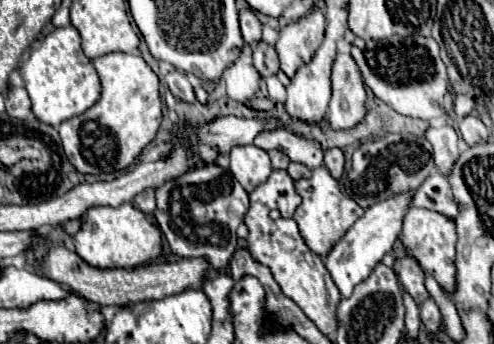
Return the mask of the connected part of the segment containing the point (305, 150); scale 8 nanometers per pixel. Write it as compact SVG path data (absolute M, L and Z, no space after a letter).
M273 130L273 132L263 132L255 138L255 146L263 148L263 150L281 150L283 154L287 154L293 162L301 162L307 168L315 170L319 166L323 166L323 148L319 142L303 138L293 134L291 130Z

